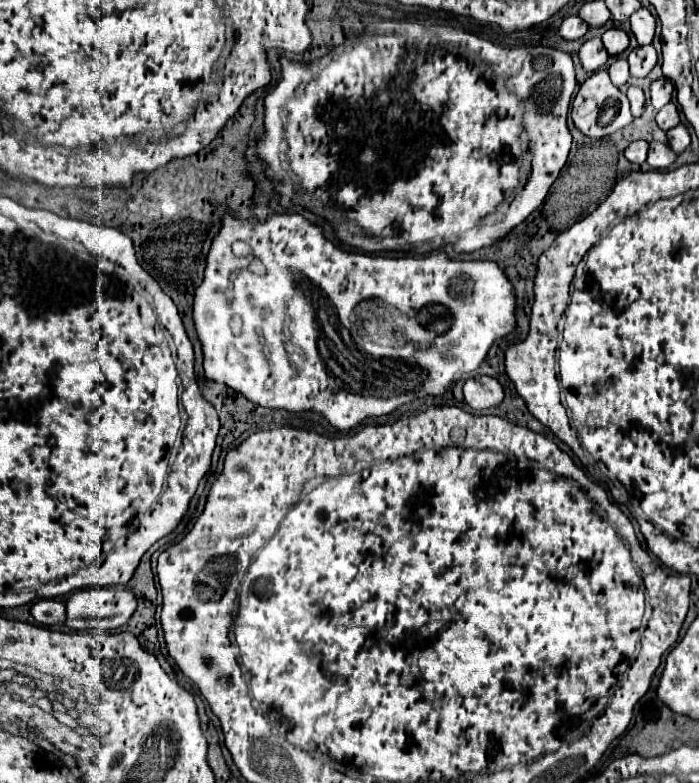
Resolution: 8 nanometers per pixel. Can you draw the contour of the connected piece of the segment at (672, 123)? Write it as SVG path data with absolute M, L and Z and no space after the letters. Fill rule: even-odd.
M669 102L667 106L661 108L661 112L657 114L657 124L665 132L671 130L671 128L675 128L679 124L679 112L677 112L677 106L673 102Z

